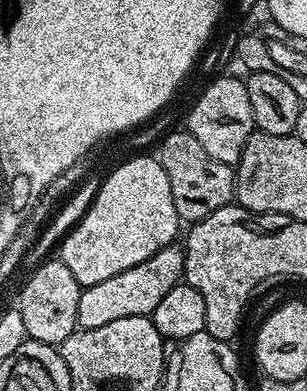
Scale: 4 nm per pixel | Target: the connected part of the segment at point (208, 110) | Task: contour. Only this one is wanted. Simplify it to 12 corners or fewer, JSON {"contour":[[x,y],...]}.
{"contour":[[223,74],[195,100],[186,131],[238,165],[257,130],[244,81]]}

